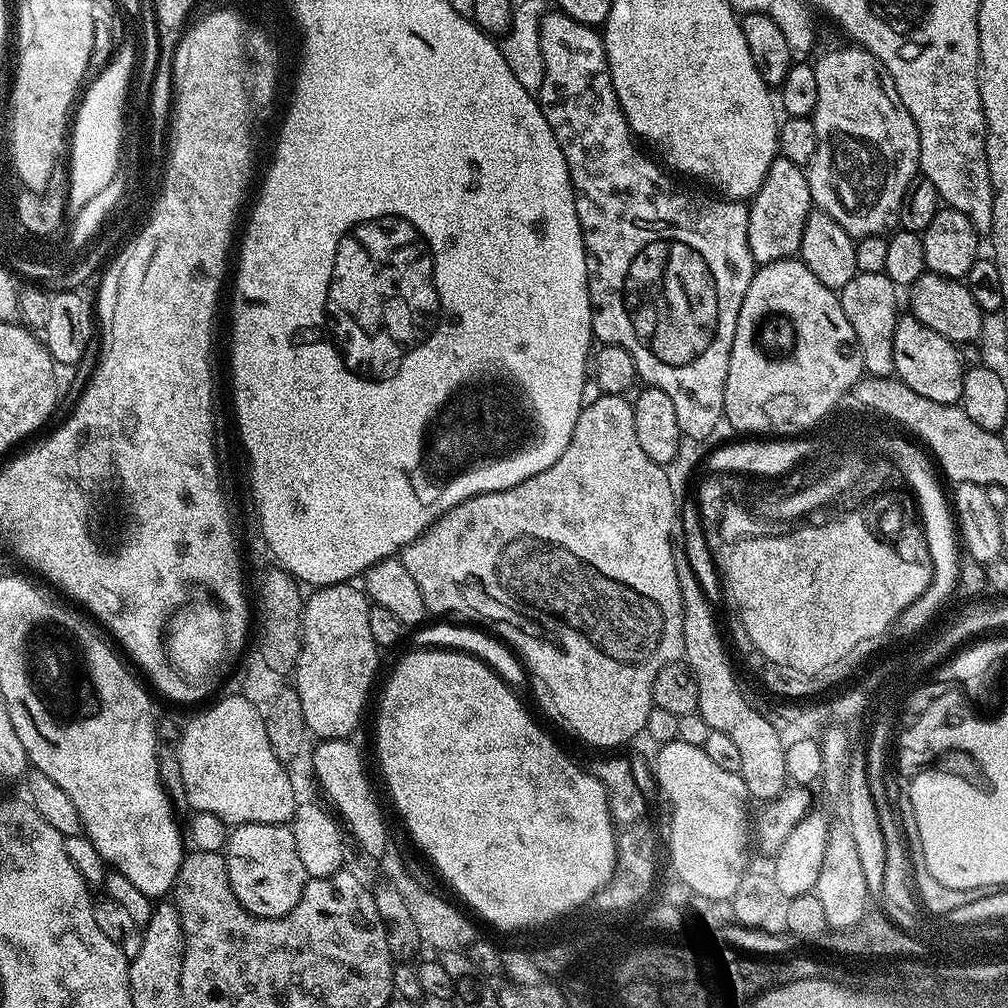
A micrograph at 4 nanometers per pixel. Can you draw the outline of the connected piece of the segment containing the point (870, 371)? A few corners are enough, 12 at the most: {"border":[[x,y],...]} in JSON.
{"border":[[857,272],[838,289],[869,376],[892,376],[898,285]]}

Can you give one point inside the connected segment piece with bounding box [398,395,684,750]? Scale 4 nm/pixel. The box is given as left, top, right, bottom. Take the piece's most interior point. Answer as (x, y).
(574, 570)

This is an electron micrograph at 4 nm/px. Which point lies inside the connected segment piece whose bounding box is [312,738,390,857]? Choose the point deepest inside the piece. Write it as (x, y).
(338, 765)

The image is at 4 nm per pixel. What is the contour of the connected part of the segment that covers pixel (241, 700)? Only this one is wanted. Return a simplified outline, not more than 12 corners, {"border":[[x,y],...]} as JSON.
{"border":[[243,694],[180,737],[189,809],[288,824],[298,797]]}

